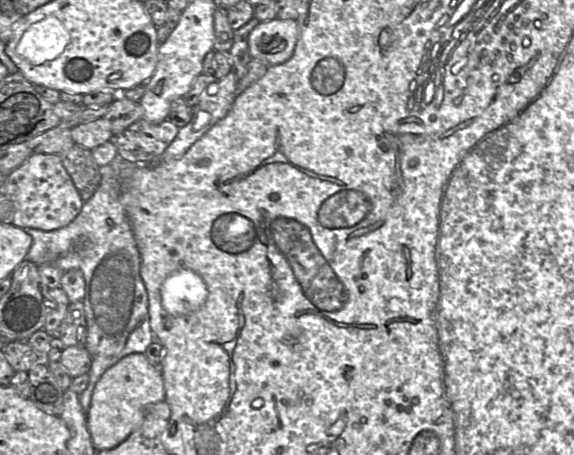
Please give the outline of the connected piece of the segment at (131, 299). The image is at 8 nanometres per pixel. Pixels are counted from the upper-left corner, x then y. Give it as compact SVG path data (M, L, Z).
M117 155L110 164L100 168L102 177L97 190L84 202L72 222L51 231L23 228L33 238L25 259L37 266L51 264L64 272L73 268L83 272L83 302L88 326L85 347L92 359L88 386L79 396L86 415L95 386L104 372L125 356L144 353L154 341L148 313L148 294L140 273L141 257L121 202L122 180L128 178L138 166L148 164L153 162L129 162Z

